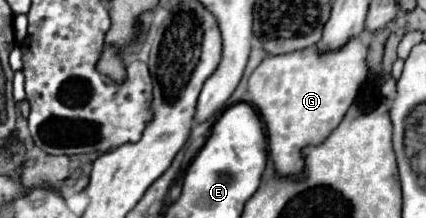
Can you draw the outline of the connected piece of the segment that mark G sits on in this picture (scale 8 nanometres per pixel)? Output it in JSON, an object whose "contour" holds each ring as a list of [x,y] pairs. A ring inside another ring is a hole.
{"contour":[[[353,38],[337,52],[319,54],[315,48],[305,48],[291,54],[267,56],[255,68],[249,78],[249,96],[257,110],[261,108],[269,156],[281,178],[299,178],[303,174],[303,146],[317,146],[339,126],[367,78],[365,56],[367,46],[359,38]]]}

